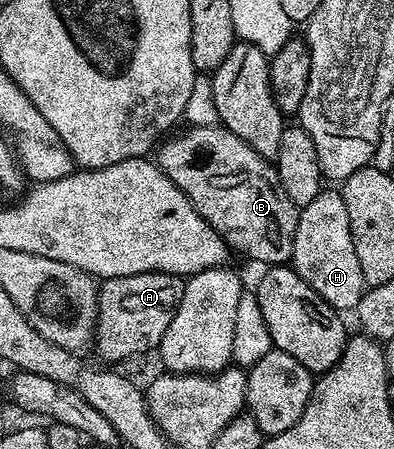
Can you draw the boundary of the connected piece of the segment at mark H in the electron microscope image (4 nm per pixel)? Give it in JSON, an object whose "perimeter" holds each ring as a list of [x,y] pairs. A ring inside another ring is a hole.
{"perimeter":[[[323,190],[312,198],[312,202],[301,205],[298,213],[298,225],[296,226],[296,238],[292,250],[292,267],[328,306],[338,309],[339,313],[346,314],[346,311],[357,309],[360,298],[364,295],[368,285],[364,274],[360,270],[360,258],[356,258],[356,246],[352,242],[352,230],[348,222],[348,206],[344,206],[344,198],[341,191]]]}

